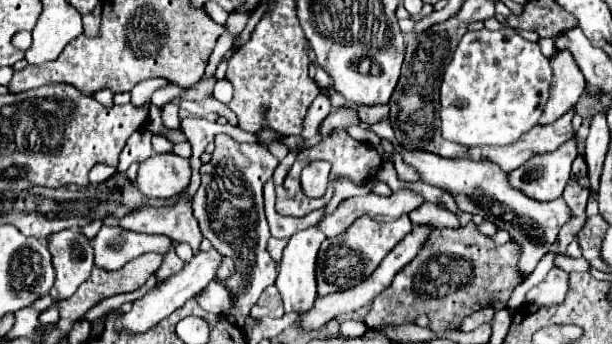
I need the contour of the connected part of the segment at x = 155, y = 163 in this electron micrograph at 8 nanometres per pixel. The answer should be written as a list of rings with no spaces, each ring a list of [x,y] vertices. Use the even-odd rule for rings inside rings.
[[[153,154],[139,166],[137,188],[147,198],[173,198],[191,182],[191,166],[187,158],[175,154]]]

